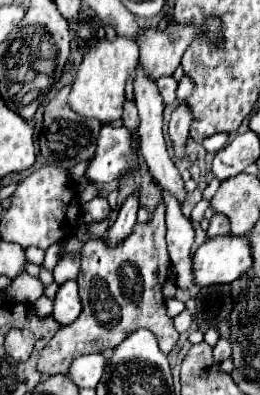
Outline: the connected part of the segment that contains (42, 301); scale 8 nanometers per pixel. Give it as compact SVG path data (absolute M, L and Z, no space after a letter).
M43 294L43 296L35 302L35 312L37 312L39 316L49 316L49 314L53 312L53 300Z

